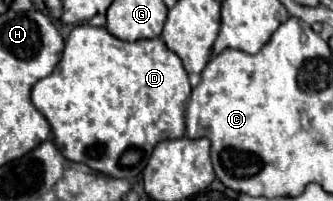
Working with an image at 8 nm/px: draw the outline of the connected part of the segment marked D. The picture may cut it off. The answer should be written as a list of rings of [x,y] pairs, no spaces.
[[[80,24],[66,38],[62,60],[54,72],[34,86],[32,104],[50,122],[54,144],[64,158],[82,162],[106,176],[118,176],[134,182],[140,178],[150,152],[160,140],[174,140],[184,136],[184,104],[188,96],[188,72],[184,70],[182,60],[178,60],[178,56],[166,48],[164,40],[152,38],[130,44],[114,38],[106,28]]]

